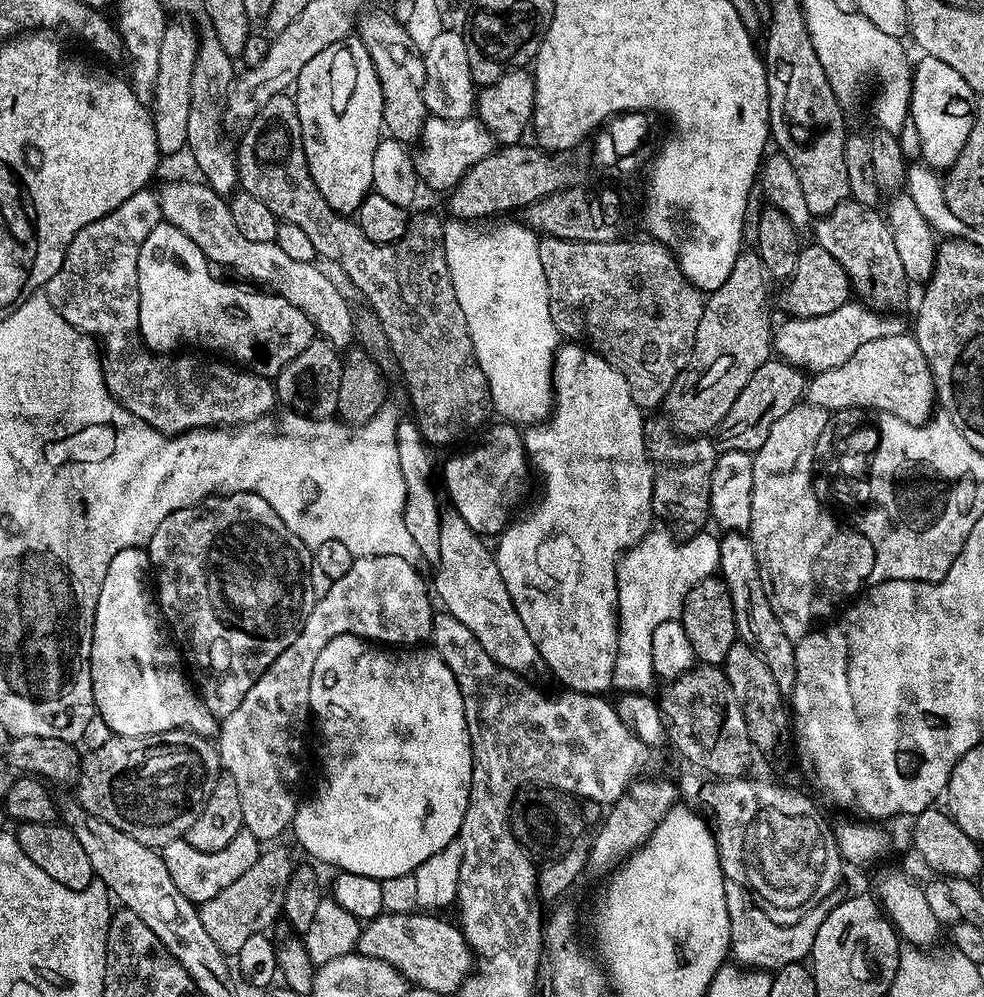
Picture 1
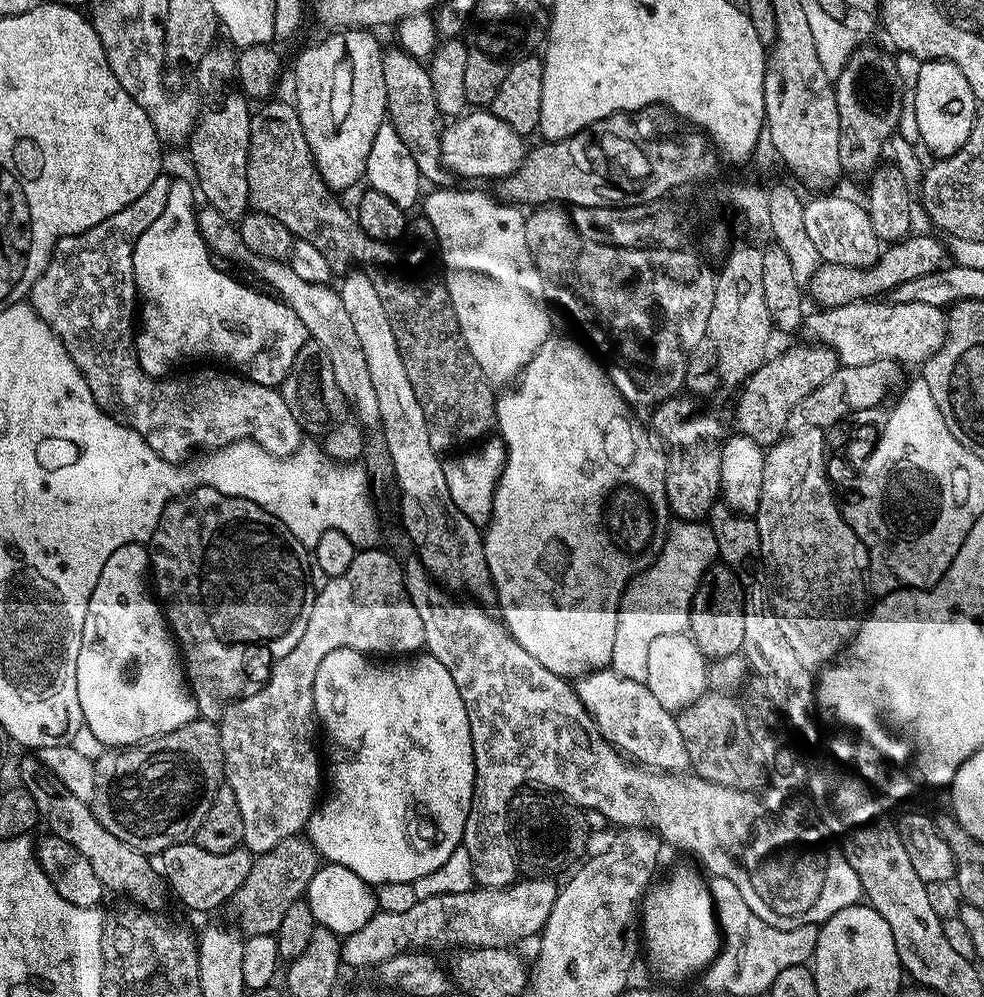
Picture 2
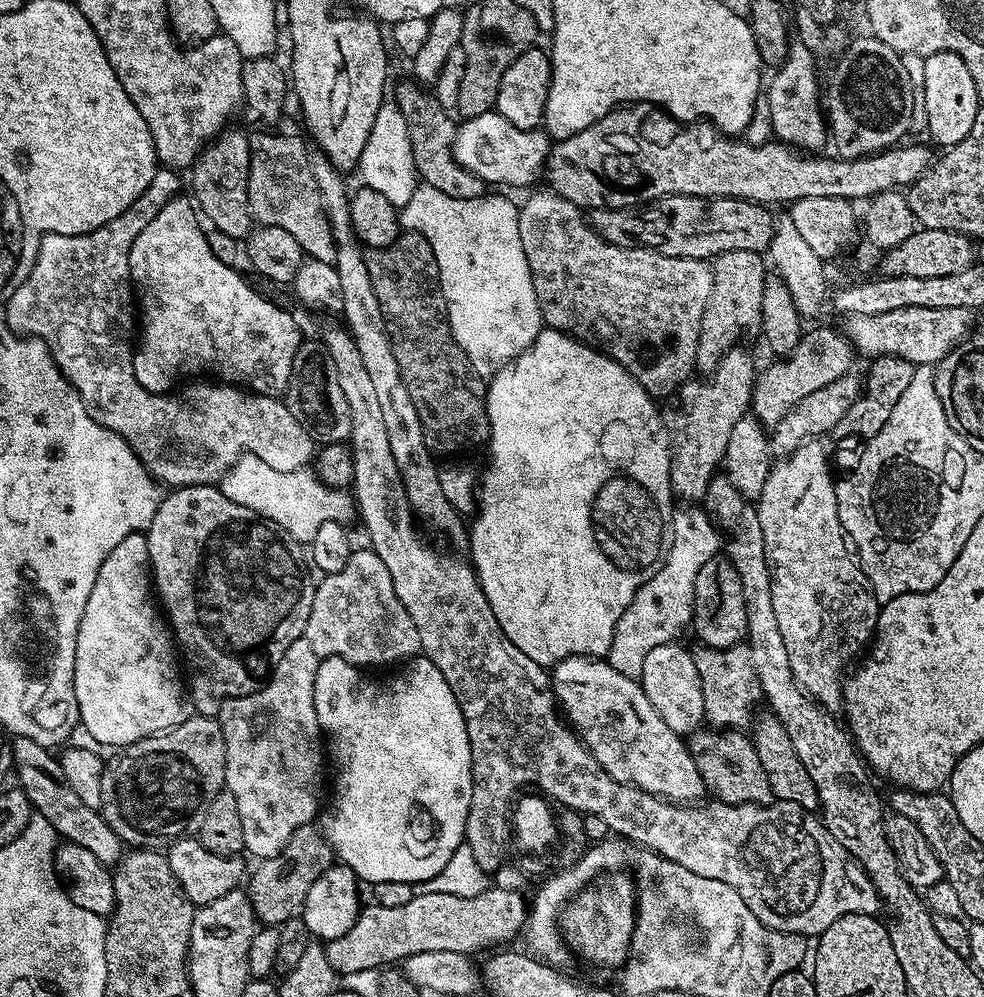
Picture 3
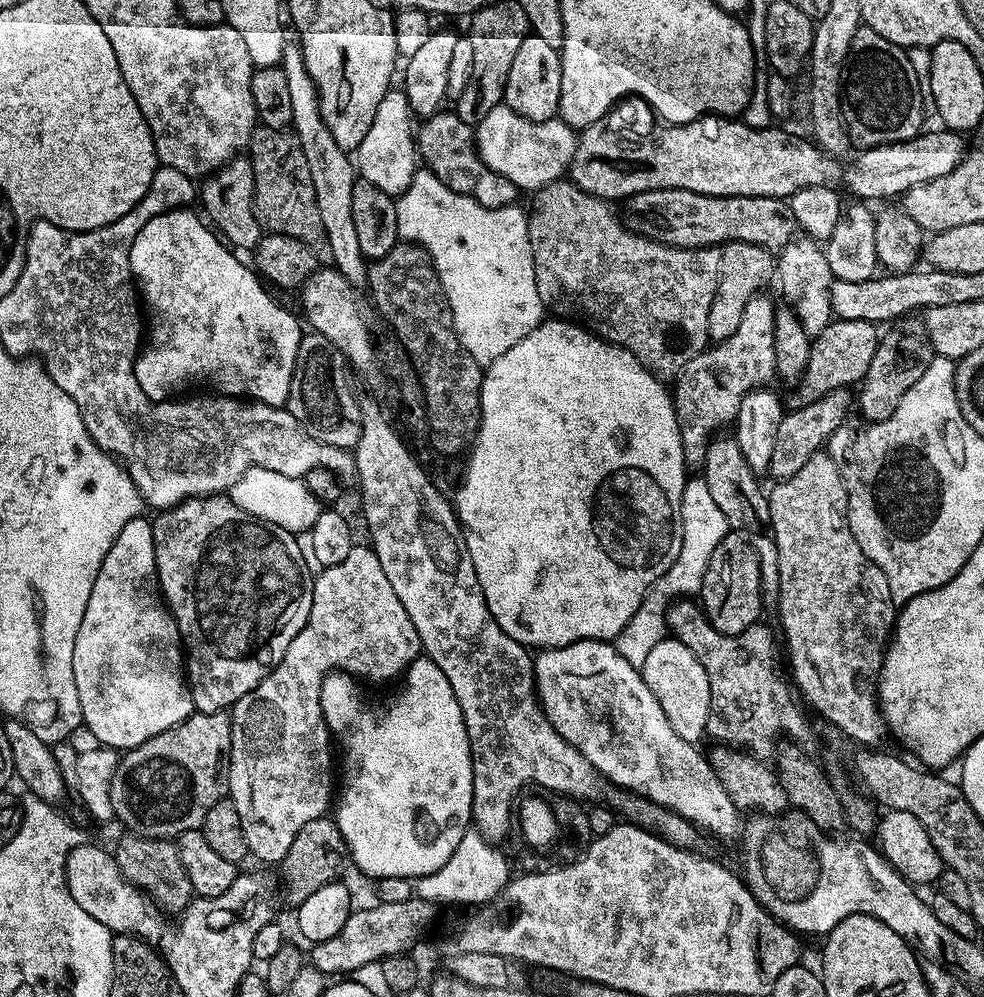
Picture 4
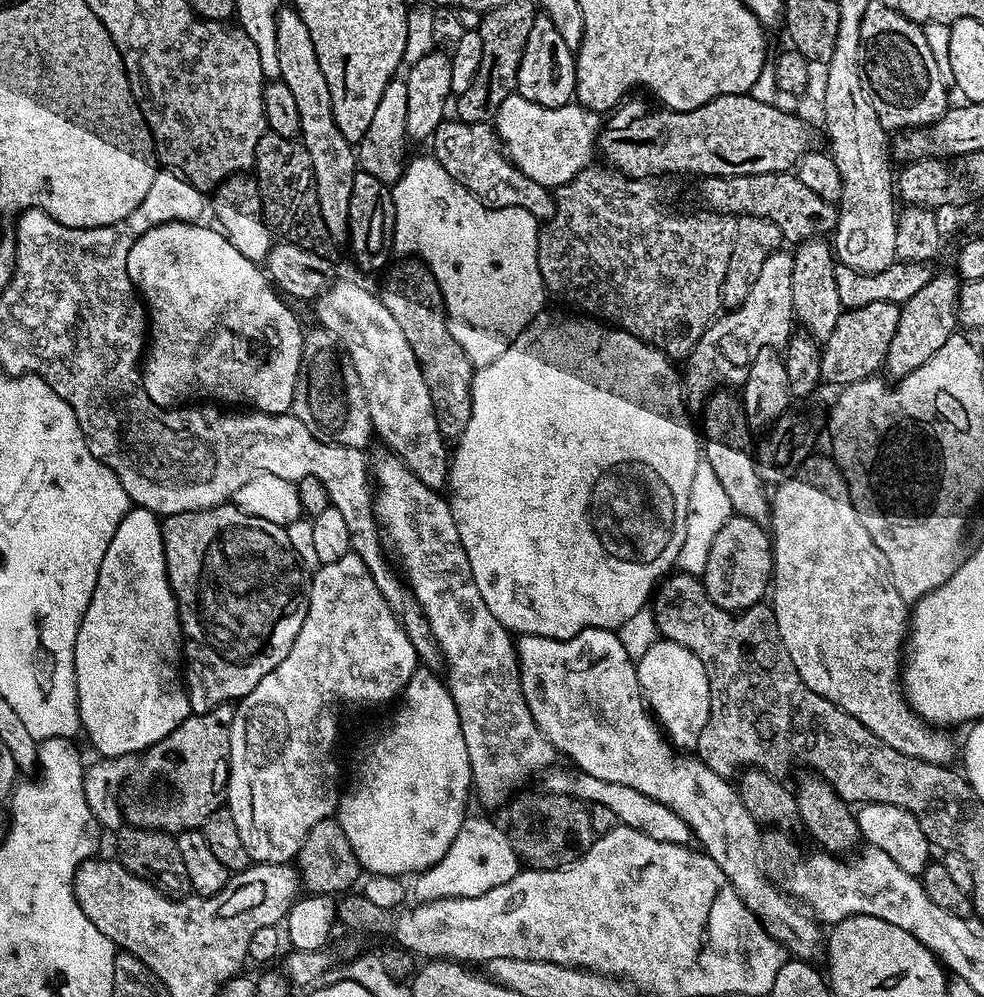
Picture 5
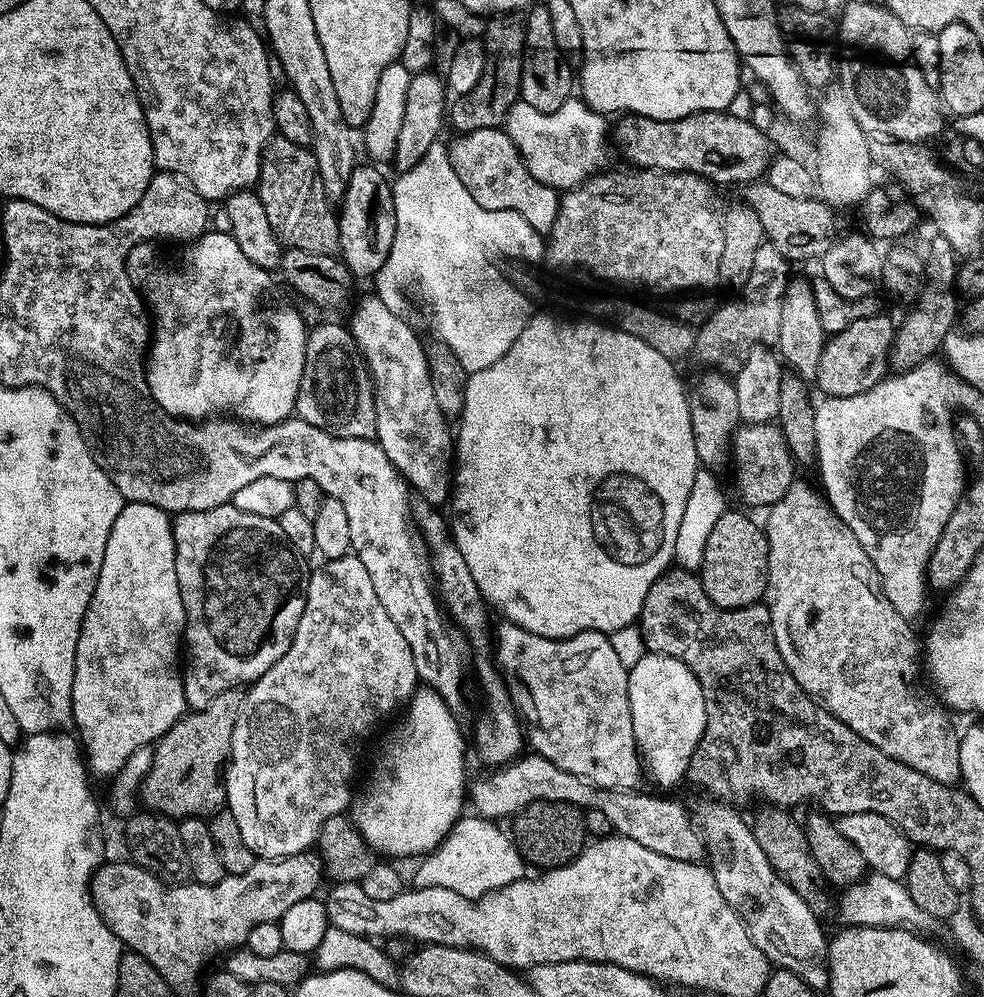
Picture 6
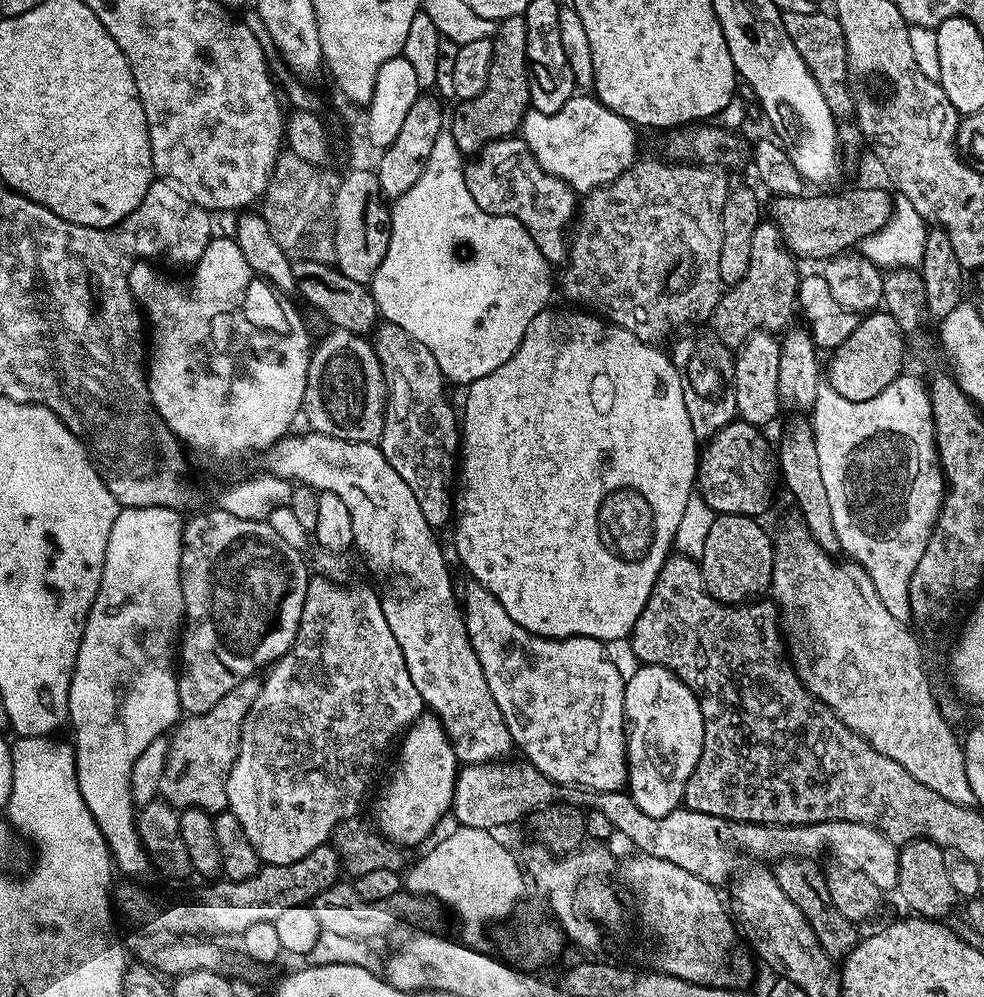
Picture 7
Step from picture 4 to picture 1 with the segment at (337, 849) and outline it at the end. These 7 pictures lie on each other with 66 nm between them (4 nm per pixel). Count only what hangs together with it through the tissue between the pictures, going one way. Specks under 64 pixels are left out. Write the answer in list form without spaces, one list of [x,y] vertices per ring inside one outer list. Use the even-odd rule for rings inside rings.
[[[272,848],[261,851],[258,862],[237,878],[231,886],[226,886],[222,894],[210,898],[206,903],[199,905],[202,926],[206,926],[206,934],[218,942],[218,946],[225,954],[235,954],[242,950],[243,944],[254,938],[259,932],[267,933],[268,927],[280,920],[284,910],[286,886],[294,867],[294,859],[284,848]]]

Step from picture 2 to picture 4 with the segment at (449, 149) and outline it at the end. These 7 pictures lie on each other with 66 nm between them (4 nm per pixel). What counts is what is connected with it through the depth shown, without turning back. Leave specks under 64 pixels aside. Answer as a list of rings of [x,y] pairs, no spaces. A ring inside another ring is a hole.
[[[503,103],[494,106],[494,110],[490,110],[490,114],[486,114],[486,118],[482,118],[474,128],[474,147],[482,163],[492,171],[500,168],[497,174],[502,178],[512,176],[510,182],[516,180],[513,184],[516,189],[521,184],[539,184],[544,188],[544,180],[552,183],[552,176],[560,179],[556,172],[563,177],[565,174],[560,168],[569,171],[569,165],[564,163],[564,156],[569,156],[568,144],[577,144],[577,137],[563,120],[553,118],[534,122],[522,118]]]

